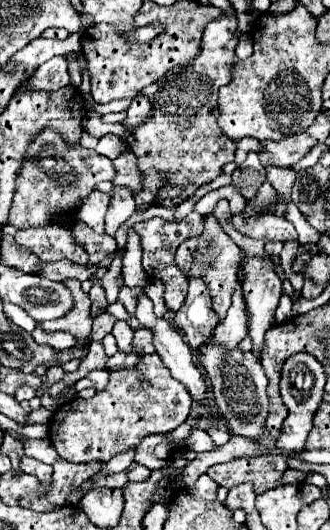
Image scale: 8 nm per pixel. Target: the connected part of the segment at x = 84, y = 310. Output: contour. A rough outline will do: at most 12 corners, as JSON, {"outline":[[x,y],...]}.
{"outline":[[63,279],[75,299],[63,319],[39,323],[45,333],[67,331],[85,347],[93,327],[91,299],[81,281]]}

